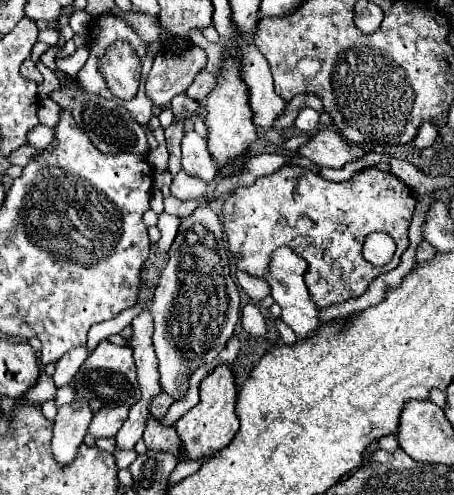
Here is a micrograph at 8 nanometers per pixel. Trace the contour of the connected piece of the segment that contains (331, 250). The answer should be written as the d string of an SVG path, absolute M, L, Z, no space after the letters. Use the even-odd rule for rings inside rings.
M284 166L268 176L260 176L252 186L248 188L236 188L222 206L222 226L228 236L228 246L232 254L238 254L238 270L244 270L252 276L262 276L268 270L270 254L280 248L288 246L292 252L302 256L308 262L308 270L304 274L308 292L312 302L318 308L346 302L350 298L358 298L368 290L368 284L378 278L380 274L386 274L394 270L400 264L400 256L408 248L408 226L414 214L416 198L414 192L398 180L390 172L382 172L378 168L366 168L362 172L356 172L346 182L330 182L324 180L320 174L314 174L302 166ZM372 232L384 232L394 238L396 252L394 258L386 266L374 266L364 260L362 256L362 244L368 234Z

